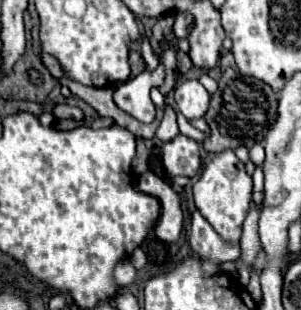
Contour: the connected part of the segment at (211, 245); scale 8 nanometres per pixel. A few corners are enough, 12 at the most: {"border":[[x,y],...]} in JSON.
{"border":[[193,212],[189,244],[201,260],[231,262],[239,244],[227,244]]}

